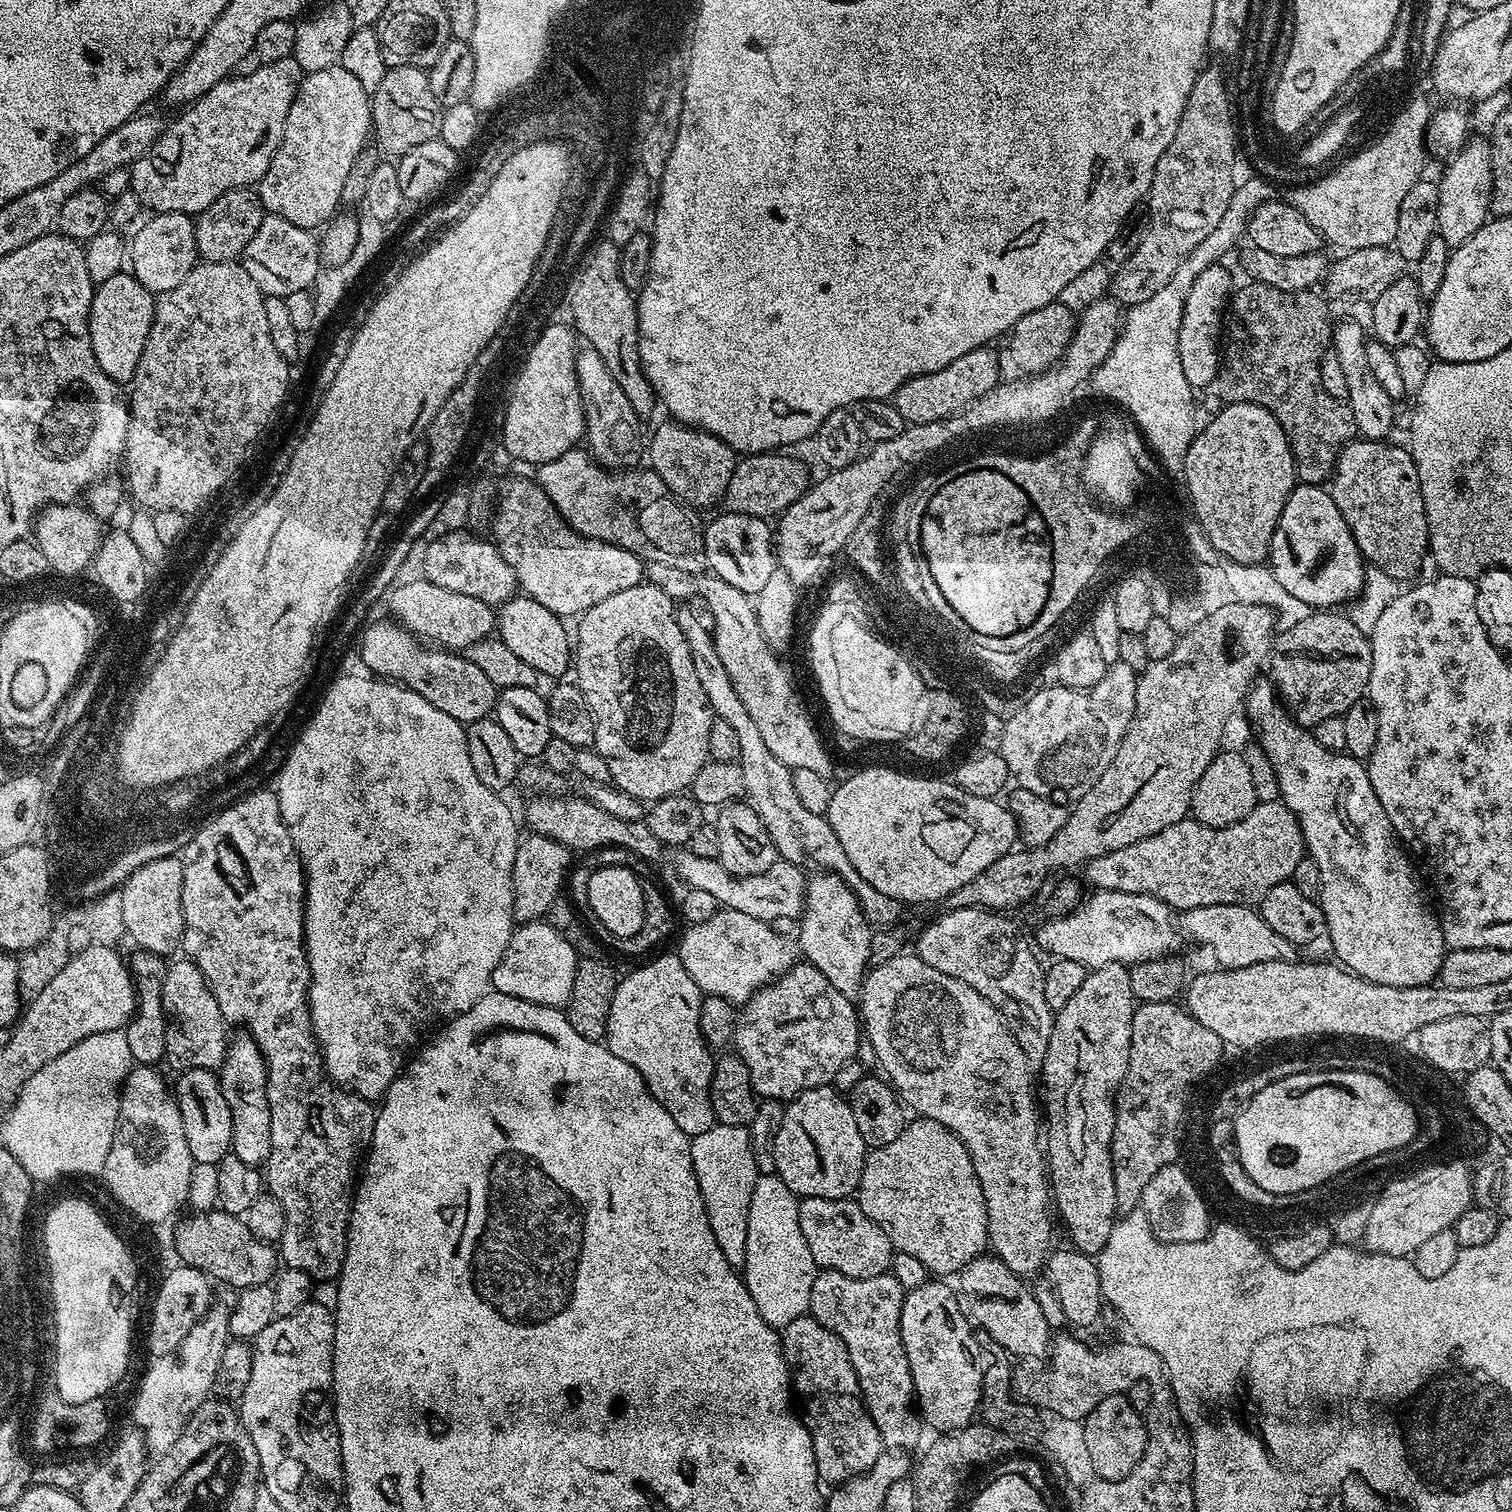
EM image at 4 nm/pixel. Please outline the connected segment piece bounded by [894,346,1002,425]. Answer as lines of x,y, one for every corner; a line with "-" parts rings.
991,347
970,350
970,354
962,354
962,358
954,358
950,366
942,366
942,370
934,370
930,374
911,376
899,388
894,397
898,414
909,424
925,424
926,422
945,421
969,408
975,400
985,396
991,388
1001,383
1000,360
992,353

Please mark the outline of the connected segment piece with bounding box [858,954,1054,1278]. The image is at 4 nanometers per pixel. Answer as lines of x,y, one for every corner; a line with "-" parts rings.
901,954
898,956
892,956
888,960
883,960
881,964
875,965
867,973
863,981
863,987
860,989
858,993
858,1015
862,1021
863,1031
866,1033
866,1037
873,1043
874,1046
874,1054
876,1055
876,1064
879,1067
884,1067
883,1075
886,1077
889,1084
892,1085
893,1088
896,1089
901,1101
909,1109
912,1108
913,1113
919,1114
920,1116
925,1116
926,1118
930,1118
934,1122
942,1122
942,1126
946,1126
952,1133
962,1141
962,1143
966,1146
966,1150
970,1154
970,1158
974,1162
974,1170
978,1174
978,1178
982,1182
982,1194
986,1198
986,1206
988,1207
988,1239
990,1241
991,1251
994,1253
994,1256
1001,1260
1016,1276
1021,1278
1029,1278
1028,1276
1032,1276
1036,1271
1038,1273
1045,1267
1045,1260
1047,1259
1050,1249
1053,1247
1052,1243
1052,1224
1048,1221
1048,1208
1050,1212
1050,1176
1046,1171
1046,1156
1042,1151
1042,1132
1036,1129
1036,1116
1038,1120
1038,1100
1032,1097
1032,1076
1034,1080
1034,1072
1030,1069
1030,1062
1026,1058
1026,1054
1022,1054
1022,1050
1018,1046
1018,1042
1012,1037
1010,1034
1010,1030
1004,1025
1004,1020
1000,1016
1000,1012
998,1010
994,1010
994,1006
990,1006
990,1002
986,1002
986,998
982,998
982,994
978,994
978,990
970,990
970,986
966,986
966,982
958,982
958,978
950,978
950,974
942,974
939,970
934,970
934,966
926,966
926,962
922,962
920,960
919,955
911,954
912,956
907,956
907,954

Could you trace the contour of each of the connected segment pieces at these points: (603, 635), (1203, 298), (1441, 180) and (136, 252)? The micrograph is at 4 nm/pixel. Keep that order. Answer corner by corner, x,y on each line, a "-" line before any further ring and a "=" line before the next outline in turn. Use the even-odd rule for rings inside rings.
642,582
638,586
630,586
630,590
618,590
618,594
610,594
610,598
602,598
602,602
598,602
598,606
590,606
590,610
586,610
579,617
580,625
577,626
576,632
574,628
574,672
576,668
574,683
582,690
592,711
596,753
606,762
611,783
641,802
655,802
691,789
698,770
702,770
702,766
710,759
708,739
710,738
710,726
714,719
712,707
708,704
706,694
702,694
698,674
694,674
694,658
690,658
690,646
686,646
686,638
676,621
677,611
678,608
674,601
666,594
662,594
658,587
=
1212,264
1195,279
1183,307
1182,326
1178,332
1178,356
1181,359
1182,374
1186,377
1194,390
1206,386
1211,387
1215,381
1222,363
1222,335
1224,332
1224,317
1228,308
1231,294
1234,290
1231,274
1224,268
1225,265
=
1469,138
1452,153
1444,173
1438,176
1438,226
1436,231
1446,243
1455,246
1466,242
1490,218
1490,194
1492,193
1492,146
1487,139
=
157,212
149,217
135,229
136,237
132,242
130,240
130,272
149,292
159,294
177,288
186,274
196,267
196,226
190,217
181,212

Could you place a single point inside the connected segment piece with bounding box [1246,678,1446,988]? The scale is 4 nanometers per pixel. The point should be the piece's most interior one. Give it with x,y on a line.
1375,917

